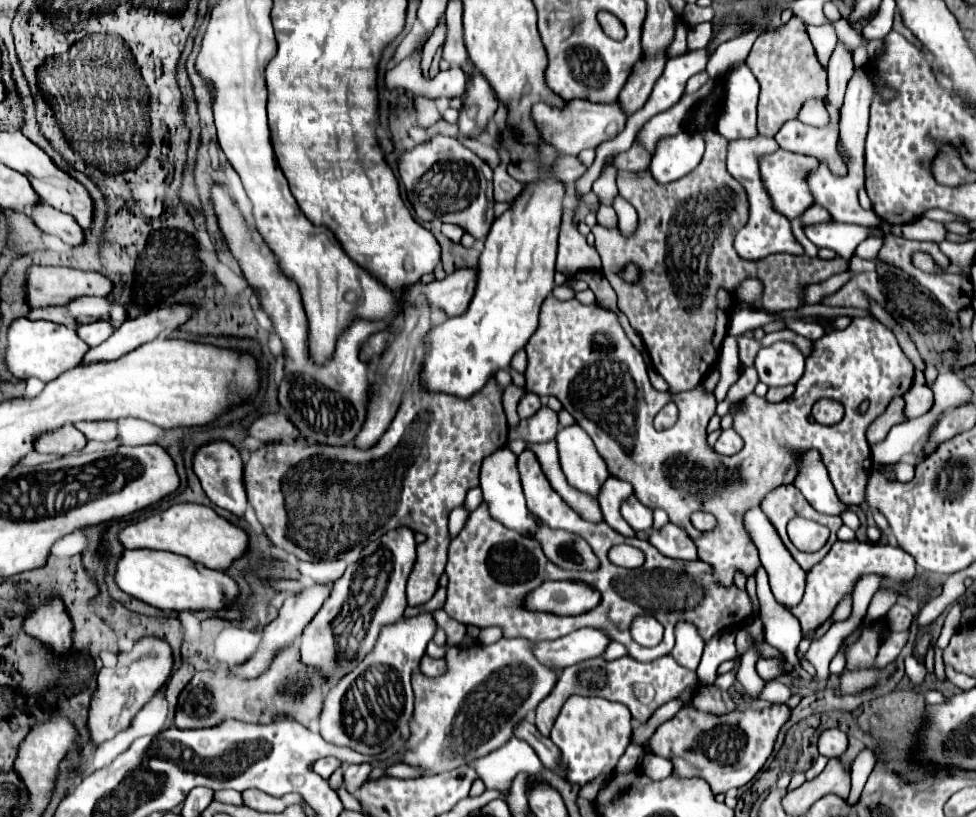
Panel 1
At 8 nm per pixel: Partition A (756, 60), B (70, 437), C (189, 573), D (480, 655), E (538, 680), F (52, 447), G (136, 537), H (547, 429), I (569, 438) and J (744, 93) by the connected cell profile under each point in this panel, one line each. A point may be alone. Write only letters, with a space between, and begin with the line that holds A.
A
B F
C
D E
G
H
I
J

